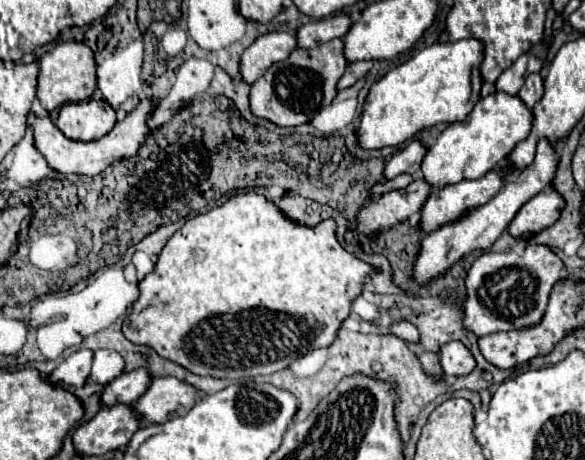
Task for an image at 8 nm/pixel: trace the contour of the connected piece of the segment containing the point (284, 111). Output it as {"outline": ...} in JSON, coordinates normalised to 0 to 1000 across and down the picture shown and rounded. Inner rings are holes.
{"outline":[[[573,83],[532,109],[501,109],[497,122],[484,135],[467,139],[432,187],[426,204],[426,226],[432,252],[453,257],[474,274],[511,274],[532,261],[549,235],[562,230],[573,213],[576,174],[593,148],[586,122],[586,87]]]}

